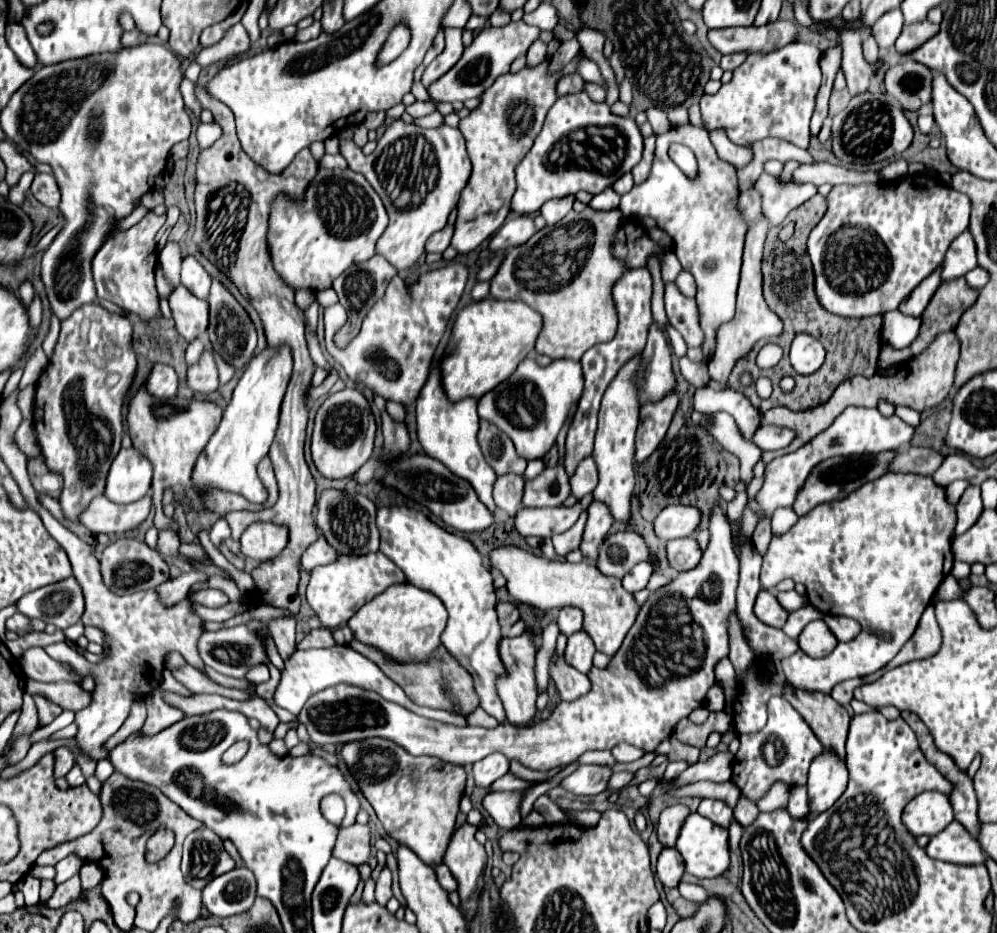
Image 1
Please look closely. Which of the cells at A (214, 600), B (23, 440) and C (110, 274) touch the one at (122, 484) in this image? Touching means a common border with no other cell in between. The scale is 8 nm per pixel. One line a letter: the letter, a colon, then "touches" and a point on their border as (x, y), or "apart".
A: apart
B: apart
C: apart

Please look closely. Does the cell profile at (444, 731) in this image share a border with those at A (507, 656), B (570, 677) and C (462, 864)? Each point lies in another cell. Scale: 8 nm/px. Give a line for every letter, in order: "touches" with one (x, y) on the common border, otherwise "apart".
A: touches (518, 725)
B: touches (581, 695)
C: apart

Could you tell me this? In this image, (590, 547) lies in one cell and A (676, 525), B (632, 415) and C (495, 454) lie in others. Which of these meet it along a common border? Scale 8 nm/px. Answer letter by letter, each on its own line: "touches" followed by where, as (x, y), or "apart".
A: apart
B: touches (606, 505)
C: apart

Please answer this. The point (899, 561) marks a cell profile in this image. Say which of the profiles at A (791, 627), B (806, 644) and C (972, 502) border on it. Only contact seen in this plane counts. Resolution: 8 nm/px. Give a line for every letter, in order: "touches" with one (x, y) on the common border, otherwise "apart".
A: touches (815, 607)
B: touches (817, 657)
C: touches (956, 518)

